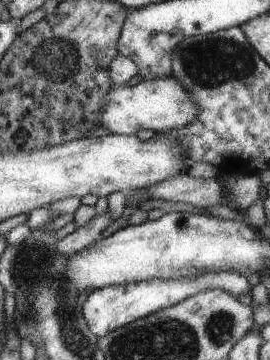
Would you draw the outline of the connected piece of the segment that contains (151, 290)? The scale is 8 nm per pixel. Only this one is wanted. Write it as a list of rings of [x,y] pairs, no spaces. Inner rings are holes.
[[[220,271],[203,273],[197,277],[180,277],[179,279],[148,279],[137,283],[105,286],[91,291],[81,306],[81,312],[90,332],[98,338],[118,327],[130,324],[154,311],[172,306],[186,297],[208,289],[227,292],[233,297],[250,290],[252,286],[247,278],[238,273]]]

